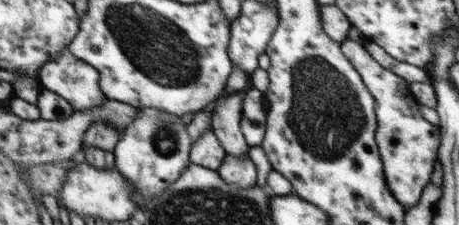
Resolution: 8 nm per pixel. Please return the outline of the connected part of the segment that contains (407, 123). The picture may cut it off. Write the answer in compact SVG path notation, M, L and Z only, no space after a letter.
M347 39L340 43L340 48L376 99L378 126L375 139L384 167L387 188L401 206L406 209L413 207L419 203L425 187L430 183L433 165L438 158L440 127L421 116L418 101L413 97L409 83L377 63L362 43Z

